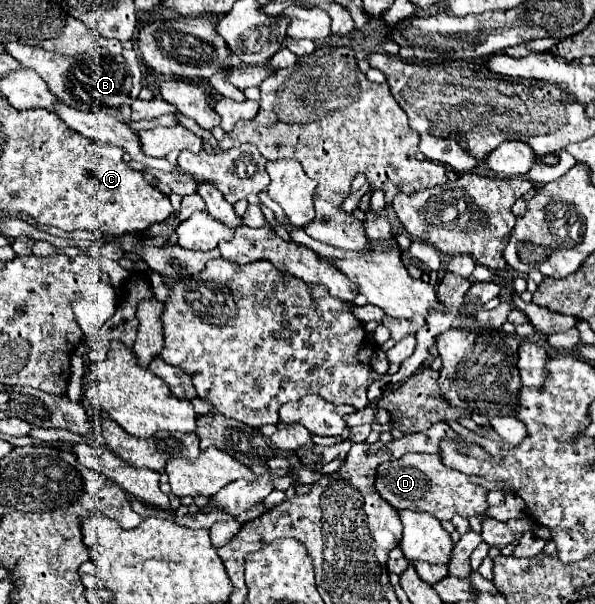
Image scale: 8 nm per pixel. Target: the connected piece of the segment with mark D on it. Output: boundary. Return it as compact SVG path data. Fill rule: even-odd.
M407 453L397 461L387 461L377 469L375 487L379 495L385 501L389 501L397 511L403 511L403 509L427 511L439 521L451 519L453 515L471 517L477 513L485 513L487 509L487 501L485 501L487 491L479 485L473 485L469 481L469 475L445 467L439 455Z

